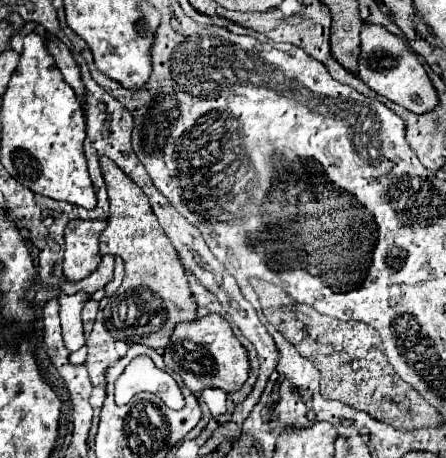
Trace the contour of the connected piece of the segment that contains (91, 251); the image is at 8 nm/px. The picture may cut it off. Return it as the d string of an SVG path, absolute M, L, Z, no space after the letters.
M71 220L64 230L63 274L79 282L93 274L101 262L99 236L107 220Z

